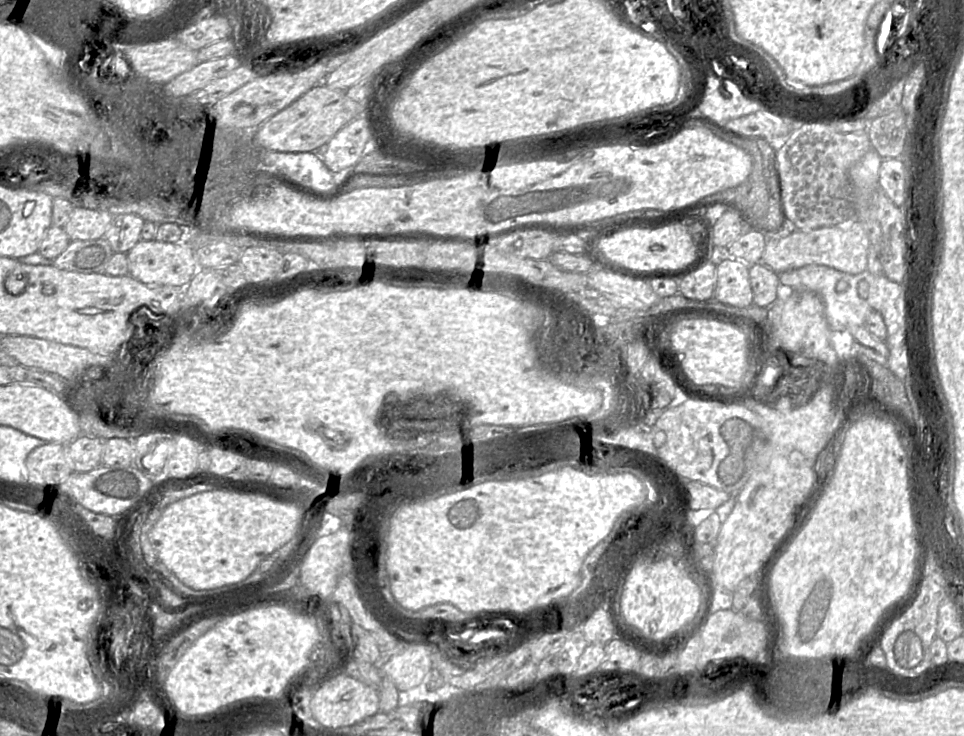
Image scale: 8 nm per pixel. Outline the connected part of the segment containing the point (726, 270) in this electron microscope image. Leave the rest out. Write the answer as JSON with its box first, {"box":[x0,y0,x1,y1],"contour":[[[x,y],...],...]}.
{"box":[714,257,753,308],"contour":[[[728,257],[717,265],[717,281],[714,298],[734,308],[747,308],[753,304],[753,292],[749,278],[749,265],[742,260]]]}

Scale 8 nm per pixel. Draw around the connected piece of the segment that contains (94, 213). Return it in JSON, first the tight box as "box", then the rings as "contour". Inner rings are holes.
{"box":[63,207,113,240],"contour":[[[74,207],[68,222],[63,226],[70,240],[93,240],[103,237],[113,215],[102,209]]]}

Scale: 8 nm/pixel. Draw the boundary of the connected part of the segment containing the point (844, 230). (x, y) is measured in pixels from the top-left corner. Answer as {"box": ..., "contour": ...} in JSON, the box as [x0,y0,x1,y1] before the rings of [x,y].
{"box":[762,220,870,275],"contour":[[[857,220],[813,230],[795,230],[781,239],[770,239],[762,254],[762,263],[776,273],[799,269],[807,265],[824,265],[856,275],[867,269],[870,242]]]}

